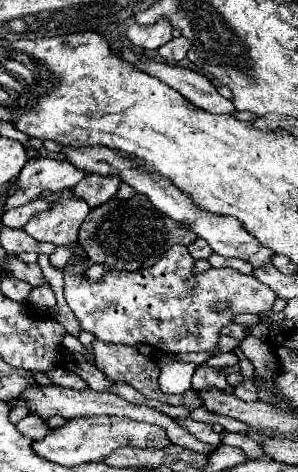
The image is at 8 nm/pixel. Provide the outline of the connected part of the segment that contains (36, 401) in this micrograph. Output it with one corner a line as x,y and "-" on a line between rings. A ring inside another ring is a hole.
35,386
35,388
29,388
21,394
21,398
29,404
31,408
31,414
37,414
41,418
49,418
49,416
63,416
63,418
81,418
81,416
127,416
131,420
139,420
139,422
149,422
149,424
157,424
161,428
165,428
167,436
169,436
169,442
171,444
177,444
177,446
185,446
189,450
195,450
195,452
201,452
201,454
211,454
215,448
207,442
201,442
199,438
195,438
191,432
187,432
183,426
179,426
179,422
159,410
153,410
149,406
135,406
135,404
129,404
127,400
115,396
115,394
109,394
109,392
95,392
91,388
85,388
85,390
73,390
73,388
63,388
63,386

